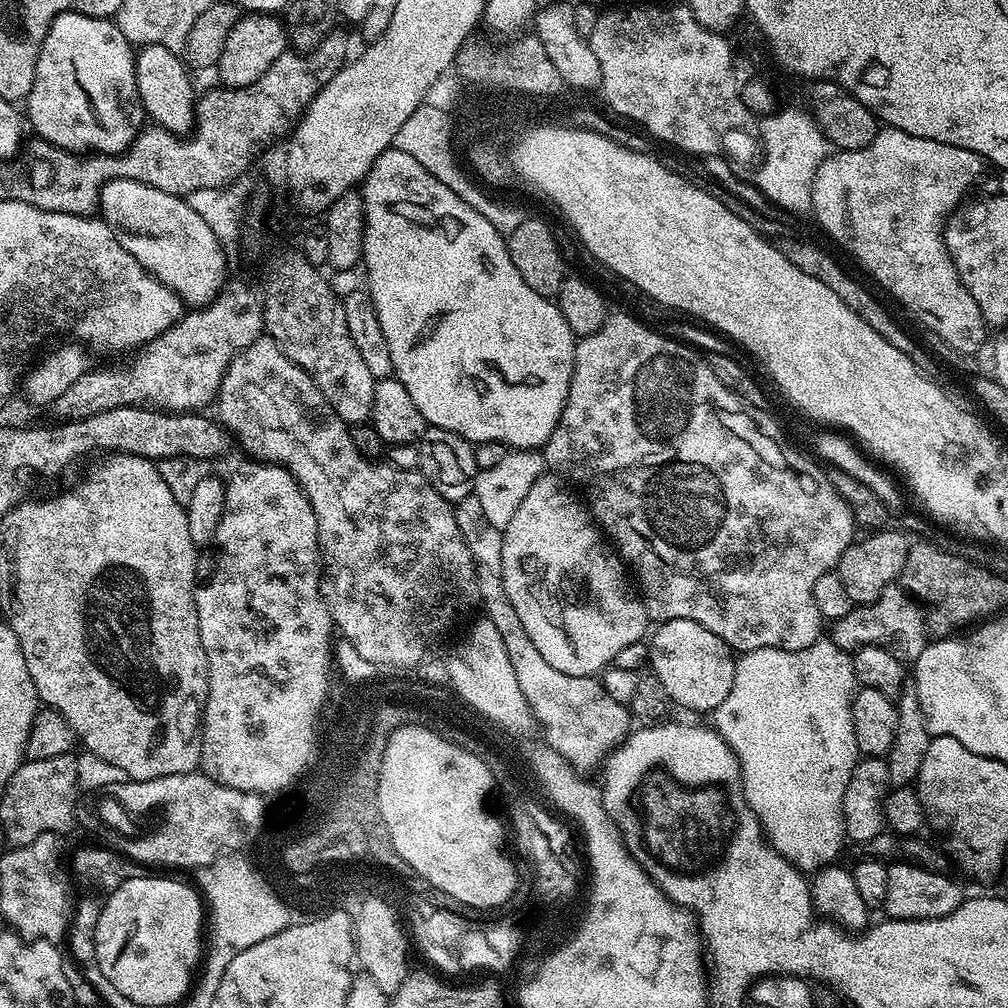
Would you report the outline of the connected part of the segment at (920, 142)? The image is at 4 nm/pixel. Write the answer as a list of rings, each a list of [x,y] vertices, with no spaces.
[[[887,126],[881,127],[877,131],[874,142],[870,142],[870,146],[866,146],[862,150],[854,150],[853,152],[837,151],[835,154],[825,156],[823,162],[818,166],[816,177],[812,183],[812,211],[811,215],[816,216],[816,220],[897,300],[900,304],[905,304],[912,312],[921,312],[924,320],[929,324],[933,333],[939,333],[946,343],[954,350],[979,353],[979,348],[984,344],[984,331],[986,325],[984,323],[984,315],[978,306],[978,302],[974,302],[974,298],[970,294],[970,290],[966,290],[966,286],[960,281],[960,275],[956,269],[956,264],[950,258],[948,247],[944,245],[944,226],[949,216],[957,211],[960,199],[964,196],[964,191],[983,174],[986,169],[986,161],[984,157],[979,156],[976,152],[971,152],[965,148],[958,146],[950,146],[942,142],[934,142],[926,138],[918,138],[914,134],[906,134],[897,128]]]

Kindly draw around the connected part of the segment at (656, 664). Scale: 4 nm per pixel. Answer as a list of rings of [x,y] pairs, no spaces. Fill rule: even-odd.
[[[666,620],[655,625],[648,644],[651,675],[662,682],[669,701],[692,712],[711,714],[730,694],[734,682],[736,660],[733,649],[718,634],[710,634],[706,626],[689,620]]]

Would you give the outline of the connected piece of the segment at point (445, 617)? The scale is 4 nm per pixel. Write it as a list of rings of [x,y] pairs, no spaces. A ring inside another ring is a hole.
[[[262,334],[253,344],[246,346],[232,359],[220,383],[219,404],[219,423],[231,433],[235,443],[237,440],[252,455],[249,457],[253,461],[278,464],[281,468],[287,468],[288,473],[295,478],[300,489],[306,494],[318,526],[322,572],[326,577],[322,584],[322,591],[324,599],[328,602],[333,625],[338,629],[339,635],[348,640],[354,650],[372,665],[385,664],[388,668],[412,668],[415,664],[423,665],[429,659],[428,651],[455,626],[456,619],[480,604],[480,583],[474,570],[474,558],[470,554],[470,546],[466,546],[462,538],[462,530],[458,530],[455,507],[449,500],[442,498],[442,494],[438,494],[434,486],[430,486],[430,482],[419,470],[396,468],[389,462],[373,462],[363,456],[351,441],[349,425],[345,424],[342,418],[338,418],[336,411],[328,405],[318,386],[314,386],[310,374],[306,374],[306,370],[290,362],[290,358],[286,358],[278,342],[274,342],[267,334]]]

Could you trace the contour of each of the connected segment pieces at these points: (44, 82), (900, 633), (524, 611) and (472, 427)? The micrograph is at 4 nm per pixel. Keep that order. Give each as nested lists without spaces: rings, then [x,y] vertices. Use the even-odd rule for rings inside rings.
[[[64,12],[61,16],[55,16],[52,24],[48,28],[46,38],[40,47],[38,62],[36,63],[36,73],[34,74],[34,86],[30,90],[26,101],[26,120],[32,128],[45,140],[45,145],[53,148],[62,148],[66,152],[75,154],[103,154],[105,156],[115,156],[125,153],[128,147],[135,142],[135,138],[146,124],[146,113],[144,103],[140,101],[138,94],[138,82],[136,81],[136,52],[133,45],[129,44],[122,30],[108,18],[98,16],[83,16],[77,12]]]
[[[900,586],[887,588],[873,604],[853,607],[846,618],[838,618],[831,628],[830,638],[840,648],[855,650],[862,646],[879,644],[905,662],[915,662],[924,647],[930,643],[930,628],[926,623],[925,609]]]
[[[555,474],[540,476],[538,482],[534,482],[534,486],[530,486],[530,491],[527,492],[526,498],[522,498],[522,506],[518,506],[518,511],[514,513],[514,518],[510,518],[508,525],[502,529],[504,533],[504,541],[502,542],[504,589],[514,606],[514,610],[518,610],[518,618],[522,622],[522,630],[526,630],[526,634],[530,638],[530,642],[534,642],[538,654],[542,654],[542,658],[546,658],[546,662],[550,662],[550,666],[554,666],[554,670],[562,670],[562,674],[595,677],[597,674],[603,673],[604,669],[615,661],[618,650],[622,650],[625,646],[630,646],[630,642],[638,642],[645,639],[646,633],[650,628],[650,621],[648,611],[644,609],[643,599],[637,595],[634,588],[634,593],[632,593],[632,588],[628,585],[629,573],[626,571],[624,561],[620,559],[615,547],[609,543],[603,531],[594,523],[589,509],[583,503],[580,505],[568,493],[567,487],[569,488],[569,485]]]
[[[402,152],[385,154],[377,158],[371,172],[362,181],[364,204],[364,245],[362,267],[368,271],[366,291],[372,297],[378,323],[389,347],[390,362],[395,379],[406,386],[418,410],[422,410],[425,425],[450,430],[473,445],[498,442],[512,450],[540,450],[550,438],[562,410],[572,381],[577,337],[573,336],[566,318],[549,297],[538,294],[522,282],[522,274],[510,262],[505,237],[490,224],[483,214],[451,192],[438,178],[428,173],[414,158]]]

